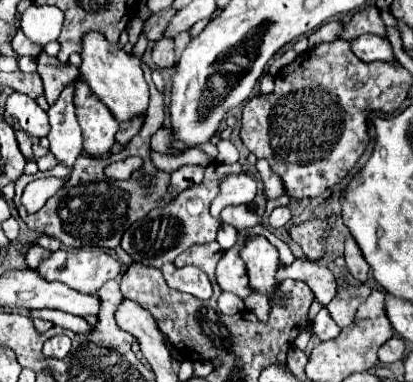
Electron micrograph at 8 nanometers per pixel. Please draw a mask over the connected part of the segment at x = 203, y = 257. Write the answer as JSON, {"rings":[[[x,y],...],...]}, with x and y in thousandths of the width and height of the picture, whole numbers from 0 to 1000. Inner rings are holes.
{"rings":[[[496,636],[496,641],[472,641],[462,647],[462,657],[448,657],[443,668],[433,668],[438,694],[472,694],[482,704],[492,704],[501,715],[501,725],[521,741],[521,699],[525,683],[535,678],[540,652],[530,647],[530,636]]]}

